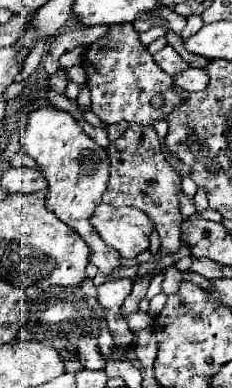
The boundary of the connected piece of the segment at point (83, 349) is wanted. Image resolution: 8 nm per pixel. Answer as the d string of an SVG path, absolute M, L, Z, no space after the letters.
M84 337L80 343L78 343L78 361L82 363L84 369L94 369L94 371L100 371L104 369L104 357L98 349L98 343L96 339L92 337Z

